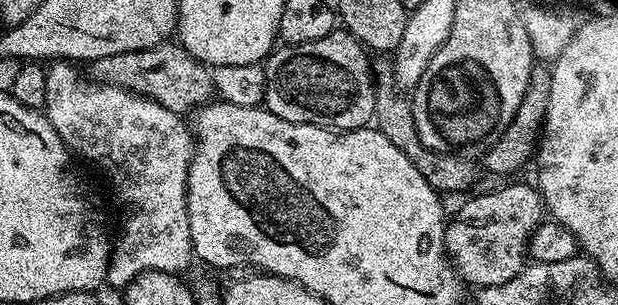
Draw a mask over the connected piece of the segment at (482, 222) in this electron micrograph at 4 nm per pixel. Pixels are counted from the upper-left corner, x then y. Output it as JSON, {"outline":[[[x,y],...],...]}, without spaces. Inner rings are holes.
{"outline":[[[510,183],[507,187],[498,187],[495,191],[486,191],[483,195],[471,194],[466,204],[459,209],[446,225],[446,253],[450,256],[455,271],[463,284],[474,286],[474,289],[504,285],[504,281],[512,281],[516,273],[527,266],[526,246],[536,228],[544,222],[544,204],[537,186],[526,183]]]}

